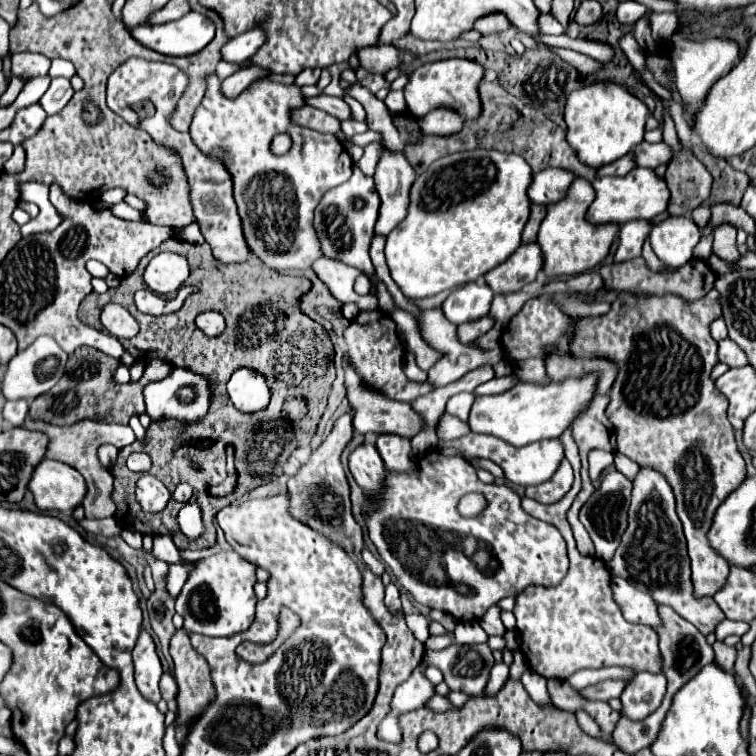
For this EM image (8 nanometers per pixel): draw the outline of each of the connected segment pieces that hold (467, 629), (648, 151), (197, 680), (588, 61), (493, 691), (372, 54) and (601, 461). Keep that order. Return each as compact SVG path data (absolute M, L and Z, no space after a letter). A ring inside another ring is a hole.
M468 622L468 624L456 624L454 628L454 642L456 644L480 644L486 642L488 634L480 628L478 622Z
M640 142L636 148L636 162L644 168L658 168L660 164L670 164L674 160L674 150L672 146L668 146L666 142L658 142L658 144L650 144L650 142Z
M178 630L170 640L170 656L174 660L176 682L180 686L180 722L192 722L202 712L204 704L214 696L208 663L192 648L184 630Z
M550 48L556 56L560 56L564 62L572 64L582 76L592 76L592 74L598 74L602 70L602 64L594 58L588 58L580 52L574 52L574 50L568 50L568 48Z
M504 662L494 664L492 672L490 672L490 680L488 680L486 688L484 688L484 694L486 696L496 696L506 680L508 680L508 666Z
M376 46L376 48L360 48L358 58L362 62L362 68L374 74L386 74L388 70L400 68L402 58L400 50L396 46Z
M592 450L590 456L590 478L592 480L598 480L600 474L612 466L612 460L614 460L614 454L612 452L604 452L604 450Z

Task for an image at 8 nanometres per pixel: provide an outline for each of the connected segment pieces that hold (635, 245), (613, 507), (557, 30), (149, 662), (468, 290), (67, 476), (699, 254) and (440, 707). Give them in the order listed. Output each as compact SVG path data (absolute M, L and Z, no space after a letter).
M632 220L632 224L624 224L624 228L620 228L620 242L616 248L616 256L614 262L624 262L630 258L640 256L642 252L642 244L650 232L650 222L648 220Z
M610 470L600 488L596 488L596 492L588 498L588 502L580 508L580 522L584 524L584 528L588 530L594 546L596 546L596 556L600 556L602 560L610 560L614 550L620 544L620 538L626 530L626 514L628 514L628 506L630 506L630 492L632 492L632 482L628 478L624 478L624 474L620 474L618 470Z
M542 14L540 16L540 28L546 34L562 34L564 32L564 28L560 26L560 22L552 14Z
M140 632L138 642L131 652L134 664L135 683L140 688L140 694L158 704L160 702L160 676L162 676L162 664L156 654L156 646L148 632Z
M472 282L472 284L466 284L464 288L452 292L444 300L442 312L452 324L458 326L458 324L472 322L472 320L486 316L490 310L492 298L494 298L494 294L484 282Z
M44 458L28 484L28 490L34 494L34 502L40 510L74 510L84 494L86 484L78 470L72 466Z
M702 236L698 246L694 248L694 256L700 260L706 260L712 254L712 236Z
M432 696L432 700L428 700L428 704L424 704L428 710L434 710L434 712L444 712L444 710L450 710L454 708L444 696Z

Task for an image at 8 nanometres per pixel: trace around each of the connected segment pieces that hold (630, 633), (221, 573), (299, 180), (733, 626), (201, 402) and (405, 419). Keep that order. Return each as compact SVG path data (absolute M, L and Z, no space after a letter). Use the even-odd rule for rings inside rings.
M566 428L560 436L564 444L564 454L570 460L574 482L570 492L560 500L560 504L540 504L532 498L522 498L522 508L544 522L554 524L568 544L570 570L564 580L554 588L530 586L516 596L514 616L516 630L520 632L520 650L528 658L532 672L540 674L546 680L568 680L574 672L582 668L604 668L604 666L622 666L634 672L660 672L662 660L658 650L658 636L652 628L632 624L624 620L620 608L612 600L610 590L610 572L600 558L582 556L576 550L576 542L566 522L566 512L574 502L576 494L582 488L580 478L580 456L576 442L572 440L572 428Z
M170 534L158 535L153 538L152 553L162 561L172 564L192 564L192 570L188 572L188 580L182 588L175 602L175 610L184 618L184 630L196 632L204 636L230 636L236 632L246 630L254 620L254 570L256 566L248 560L240 558L236 552L220 552L196 562L186 562L180 552L174 546Z
M214 74L208 78L208 90L204 94L204 100L196 108L190 124L190 136L194 144L200 148L200 152L204 152L206 156L218 158L230 172L234 190L236 190L234 200L238 204L238 214L242 218L248 250L260 262L264 262L264 266L272 270L308 270L312 262L322 256L320 242L312 226L314 208L330 188L344 184L352 176L352 164L354 164L350 154L332 134L314 132L310 128L302 128L290 122L288 114L292 108L298 108L298 106L304 106L304 96L300 94L298 86L274 84L268 80L252 84L236 100L228 100L220 94L220 82ZM278 132L286 132L292 138L292 148L284 156L274 156L270 152L270 140Z
M722 620L718 626L716 626L714 634L716 640L724 640L726 636L730 634L738 634L742 636L746 630L749 630L749 624L746 622L736 622L736 620Z
M174 366L170 370L170 374L162 380L154 380L154 382L148 382L144 386L144 402L146 402L146 412L152 420L178 420L178 422L184 422L184 424L190 424L190 422L200 422L208 410L210 410L210 404L212 404L212 380L204 374L198 374L194 370L188 370L188 368L178 368ZM180 386L192 386L196 390L196 402L190 404L190 406L184 406L176 400L176 392Z
M344 354L344 386L348 390L348 400L352 406L352 414L354 414L354 428L362 434L366 432L374 432L374 434L400 434L400 436L408 436L412 438L414 434L418 434L418 430L422 428L422 420L418 418L418 414L412 410L412 406L408 402L396 402L390 400L388 396L384 396L382 392L370 388L360 374L356 372L356 368L352 368L352 362L348 360L348 354Z

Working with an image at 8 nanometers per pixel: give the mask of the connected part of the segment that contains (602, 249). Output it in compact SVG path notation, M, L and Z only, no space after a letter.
M576 178L564 200L558 200L556 204L548 206L548 214L540 226L538 232L538 246L542 250L544 256L544 272L546 276L554 278L554 276L576 276L582 272L588 272L592 268L596 268L610 252L610 246L618 234L616 224L606 224L606 226L592 226L586 222L584 214L588 210L588 206L594 200L594 188L588 180L584 178Z

